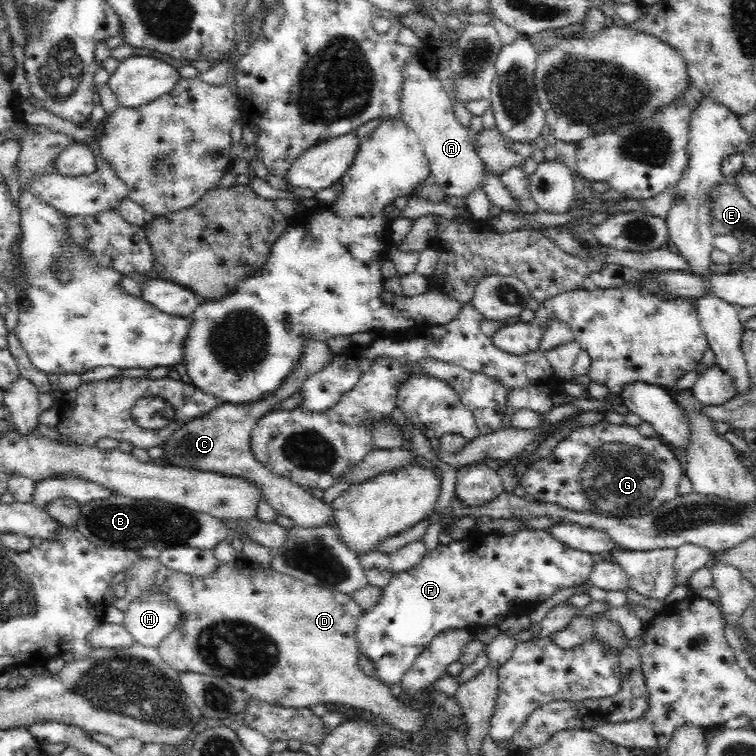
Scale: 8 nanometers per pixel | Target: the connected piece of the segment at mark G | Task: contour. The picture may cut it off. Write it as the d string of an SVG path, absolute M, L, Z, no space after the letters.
M603 418L596 424L584 425L570 432L554 447L552 453L531 463L519 484L538 502L556 503L574 512L632 518L648 516L652 510L674 500L678 481L683 474L682 464L660 436L647 437L640 434L635 426L614 424Z

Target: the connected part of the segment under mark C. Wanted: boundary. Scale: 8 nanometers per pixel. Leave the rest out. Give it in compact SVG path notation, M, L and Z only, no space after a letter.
M310 340L302 350L302 358L298 360L294 372L286 377L272 395L256 399L248 403L221 402L214 410L204 413L201 417L190 419L179 426L165 440L162 449L161 462L176 468L197 469L198 472L216 472L222 476L241 477L261 489L262 499L266 501L278 515L292 519L294 525L304 528L318 528L322 524L334 524L334 512L322 500L314 498L306 489L284 479L266 469L250 448L250 436L254 425L274 406L290 398L308 376L322 372L326 364L330 364L334 354L327 344Z

